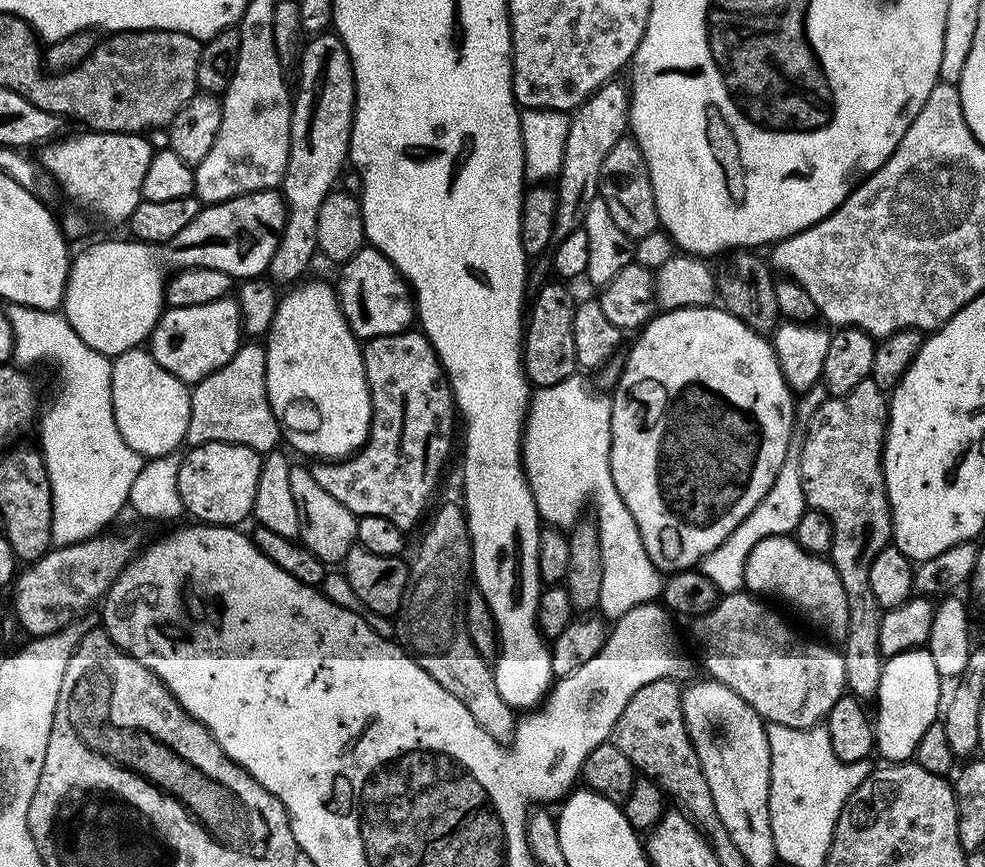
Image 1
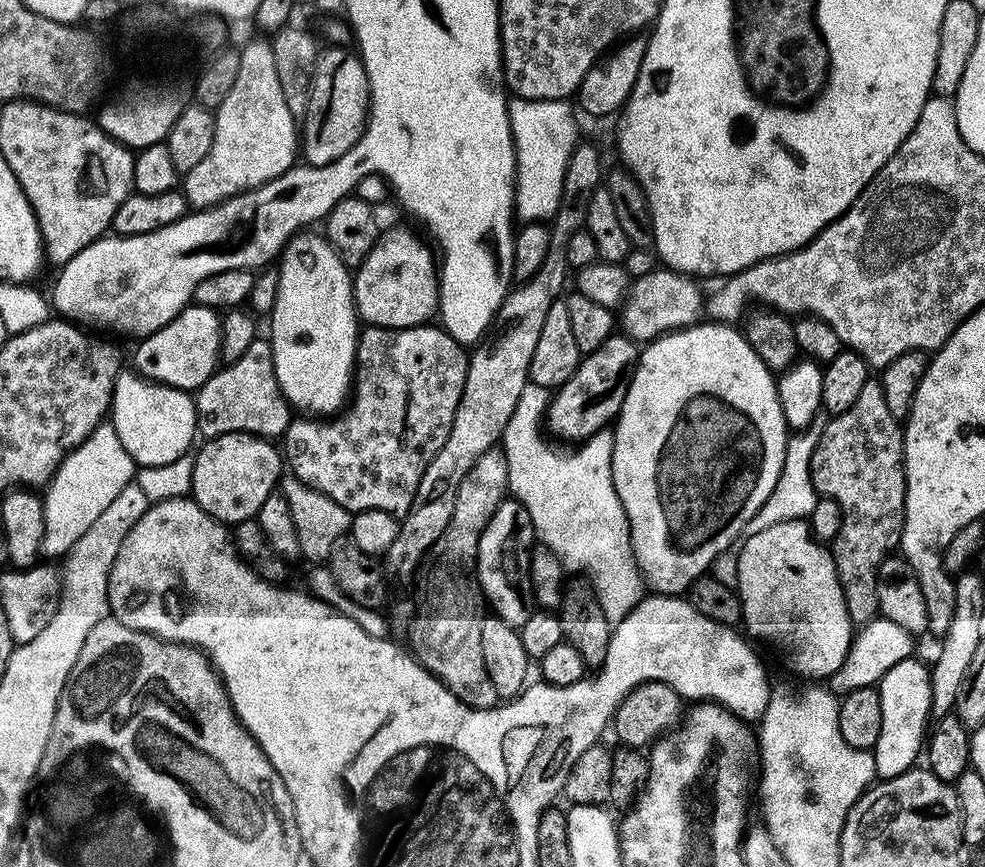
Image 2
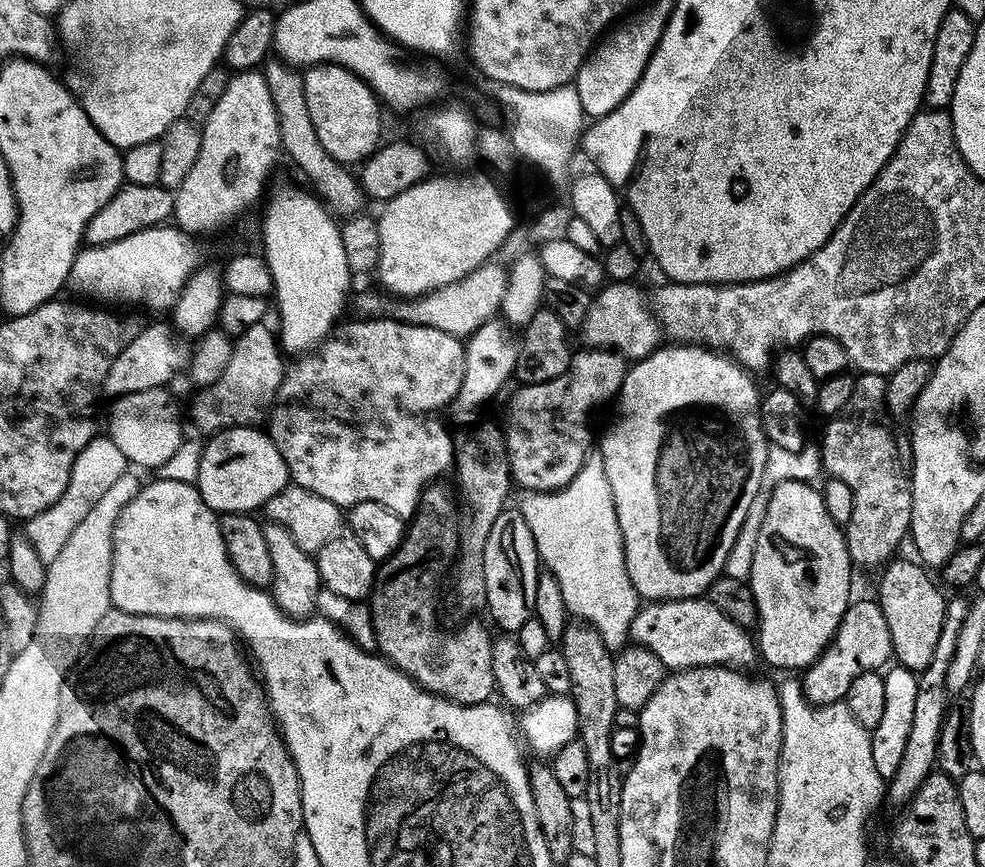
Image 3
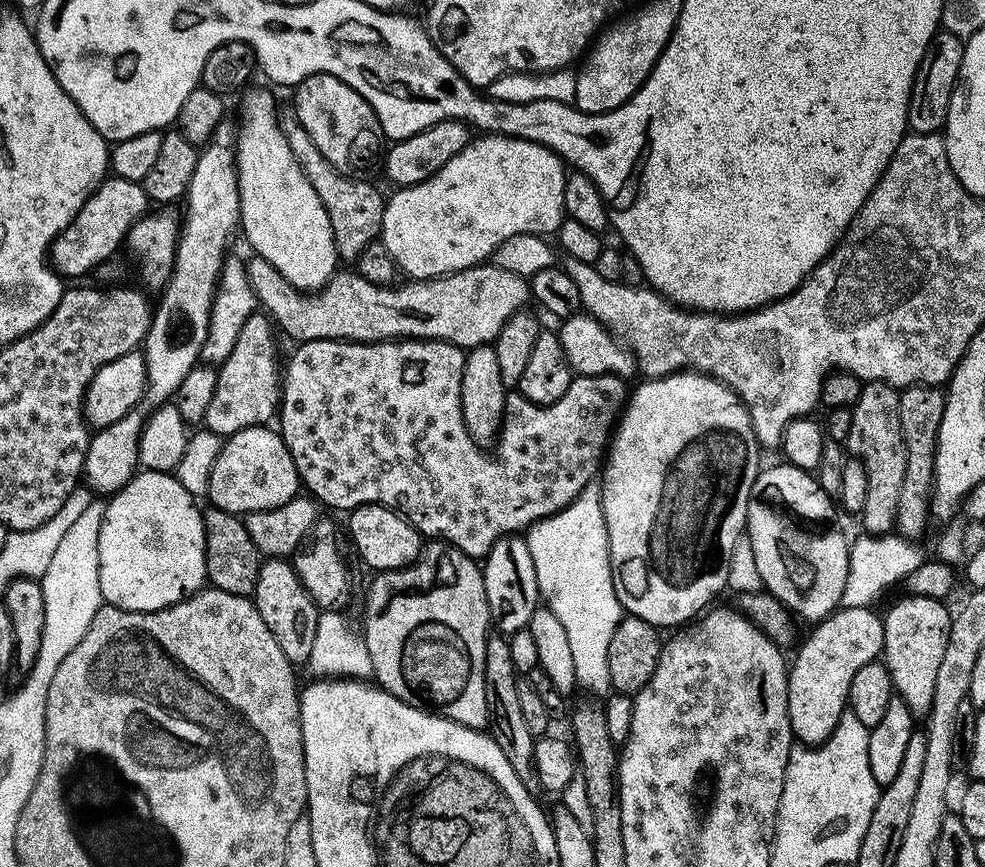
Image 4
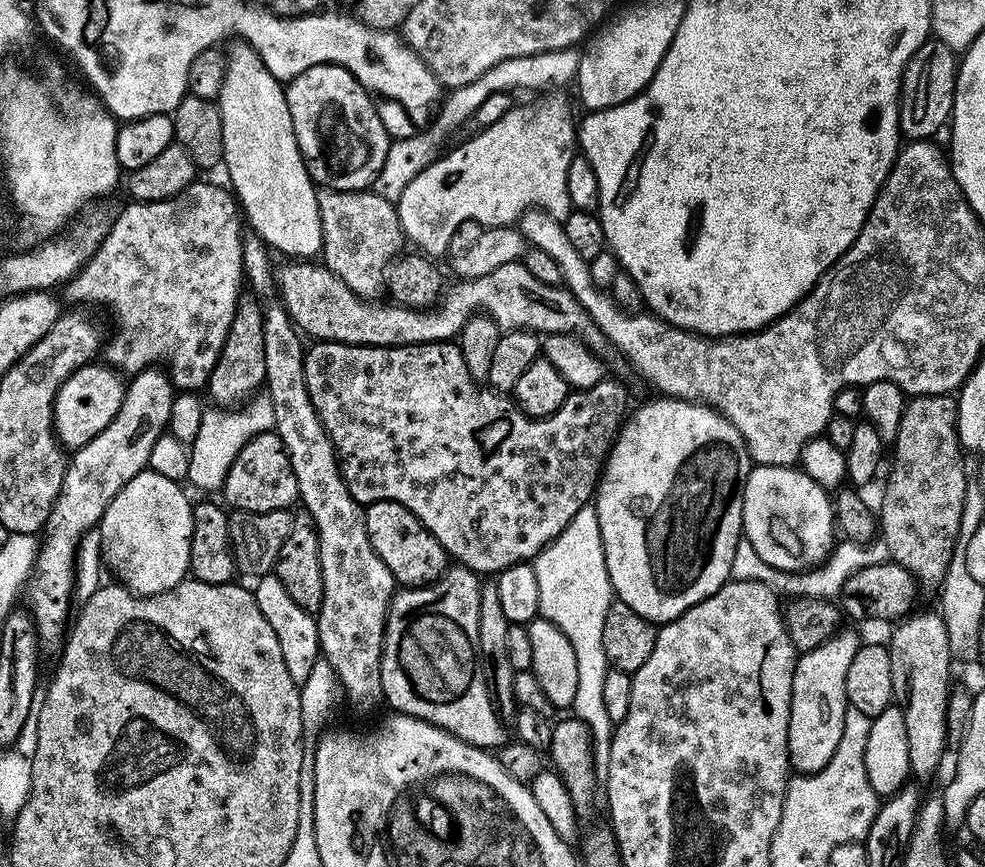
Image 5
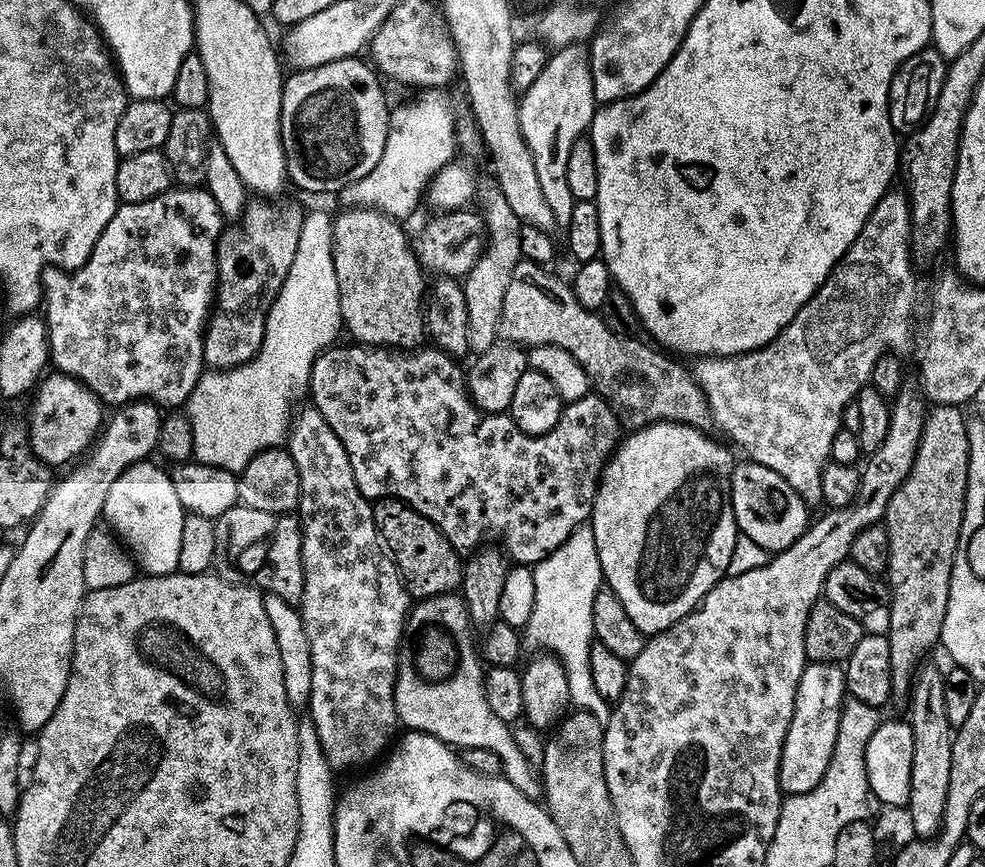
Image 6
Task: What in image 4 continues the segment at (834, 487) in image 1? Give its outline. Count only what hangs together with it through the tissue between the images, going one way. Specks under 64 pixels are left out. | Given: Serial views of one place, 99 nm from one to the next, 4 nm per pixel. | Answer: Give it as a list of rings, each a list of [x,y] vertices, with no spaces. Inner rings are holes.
[[[874,380],[861,387],[858,402],[851,407],[852,421],[846,448],[866,470],[863,531],[874,536],[891,533],[895,529],[898,494],[902,494],[902,478],[906,478],[906,446],[902,438],[902,422],[898,418],[899,405],[900,392],[891,384]]]

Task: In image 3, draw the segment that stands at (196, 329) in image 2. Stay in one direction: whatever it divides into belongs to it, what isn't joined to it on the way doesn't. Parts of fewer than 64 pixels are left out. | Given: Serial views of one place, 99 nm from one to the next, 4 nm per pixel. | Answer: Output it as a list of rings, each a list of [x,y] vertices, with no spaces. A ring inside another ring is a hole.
[[[171,323],[152,324],[141,327],[140,333],[126,346],[122,354],[112,363],[107,391],[116,392],[117,397],[130,396],[139,392],[154,392],[163,389],[176,375],[183,373],[190,364],[190,348],[184,345],[185,341],[178,338]]]

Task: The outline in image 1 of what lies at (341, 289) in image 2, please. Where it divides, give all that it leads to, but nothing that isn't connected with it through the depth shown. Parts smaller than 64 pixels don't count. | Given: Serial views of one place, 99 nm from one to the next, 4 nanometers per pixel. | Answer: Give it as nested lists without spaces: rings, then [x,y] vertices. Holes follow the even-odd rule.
[[[308,280],[280,296],[274,322],[266,333],[266,390],[285,441],[324,462],[339,462],[368,440],[372,399],[361,341],[350,330],[331,283]]]

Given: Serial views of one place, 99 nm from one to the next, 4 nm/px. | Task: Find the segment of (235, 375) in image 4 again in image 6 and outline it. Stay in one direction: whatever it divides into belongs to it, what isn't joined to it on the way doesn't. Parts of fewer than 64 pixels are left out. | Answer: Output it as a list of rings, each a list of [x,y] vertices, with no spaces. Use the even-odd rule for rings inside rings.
[[[256,198],[248,202],[241,214],[241,218],[235,226],[228,226],[223,229],[220,235],[220,241],[216,247],[216,294],[212,311],[209,315],[207,325],[204,329],[204,363],[209,369],[223,370],[226,368],[237,368],[246,362],[250,362],[258,354],[258,350],[262,346],[262,338],[266,330],[266,318],[268,312],[274,306],[274,302],[278,298],[278,294],[282,290],[282,282],[286,282],[286,274],[290,274],[290,266],[294,266],[294,254],[298,254],[298,238],[302,234],[302,226],[304,225],[305,213],[300,212],[300,208],[296,204],[276,204],[280,202],[269,202],[264,198]]]

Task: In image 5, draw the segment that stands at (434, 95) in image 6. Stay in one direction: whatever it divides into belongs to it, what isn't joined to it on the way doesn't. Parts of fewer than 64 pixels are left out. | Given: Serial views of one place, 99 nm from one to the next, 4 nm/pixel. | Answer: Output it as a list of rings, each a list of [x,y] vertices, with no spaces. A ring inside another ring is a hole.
[[[565,50],[563,52],[543,52],[541,56],[519,56],[513,60],[503,60],[482,74],[474,82],[470,82],[461,88],[451,89],[443,97],[438,111],[430,127],[405,140],[392,140],[388,145],[386,162],[382,170],[376,175],[374,190],[382,198],[393,202],[400,199],[402,190],[427,164],[432,163],[437,155],[436,147],[440,140],[444,140],[455,128],[460,128],[469,123],[471,116],[478,106],[482,106],[486,98],[495,92],[505,92],[515,90],[514,88],[548,88],[544,90],[560,90],[563,84],[571,85],[576,78],[576,71],[580,65],[581,53],[576,50]],[[436,152],[436,153],[435,153]]]

